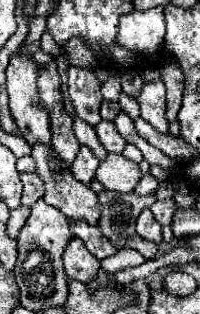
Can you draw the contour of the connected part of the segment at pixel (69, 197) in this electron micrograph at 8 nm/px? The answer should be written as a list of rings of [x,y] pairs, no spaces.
[[[35,144],[31,156],[37,162],[37,174],[45,182],[43,200],[49,206],[55,206],[57,210],[61,210],[73,222],[85,220],[91,226],[99,226],[101,206],[91,186],[81,184],[71,172],[49,170],[47,168],[49,148],[45,148],[43,144]]]

